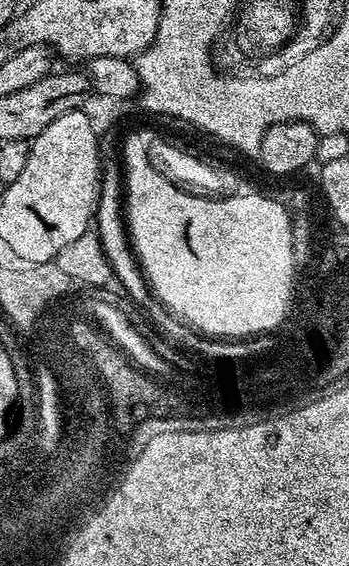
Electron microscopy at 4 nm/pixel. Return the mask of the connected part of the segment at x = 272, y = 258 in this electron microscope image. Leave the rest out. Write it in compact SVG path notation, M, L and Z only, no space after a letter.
M124 148L125 156L125 174L123 173L123 194L127 199L127 230L131 235L131 246L135 251L136 257L144 256L145 267L153 273L153 283L155 289L160 291L163 296L161 299L167 309L171 306L177 306L177 310L186 320L192 320L201 325L201 330L213 330L215 340L222 340L227 333L230 335L235 332L244 332L245 330L262 330L264 326L270 326L275 319L278 319L283 313L283 307L289 299L289 287L295 274L295 256L293 255L293 234L294 219L290 211L273 198L268 198L265 192L259 192L254 198L237 198L237 202L197 202L197 198L185 198L185 194L177 194L173 186L165 186L153 170L149 170L144 155L139 148Z

